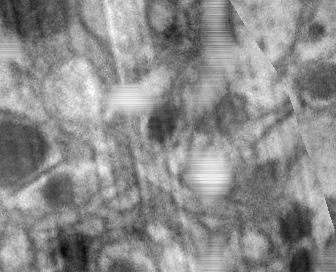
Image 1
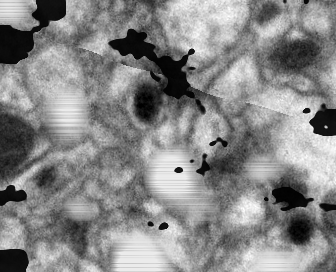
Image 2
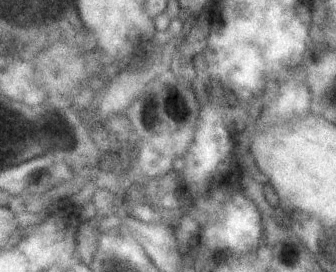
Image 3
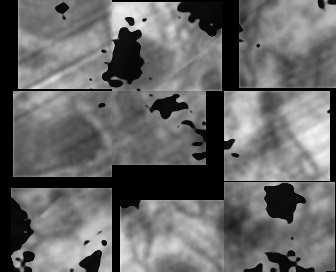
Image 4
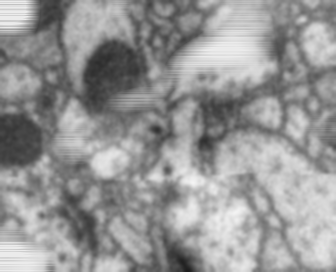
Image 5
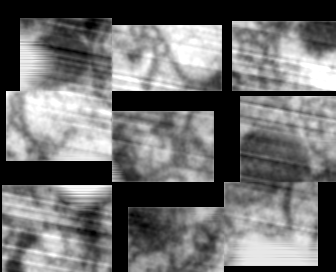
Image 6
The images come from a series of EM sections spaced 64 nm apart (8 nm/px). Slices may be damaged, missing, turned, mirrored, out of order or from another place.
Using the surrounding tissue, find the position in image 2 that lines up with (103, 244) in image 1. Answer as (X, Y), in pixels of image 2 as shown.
(101, 226)

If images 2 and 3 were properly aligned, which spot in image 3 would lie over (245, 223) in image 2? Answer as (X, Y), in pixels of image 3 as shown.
(238, 240)

